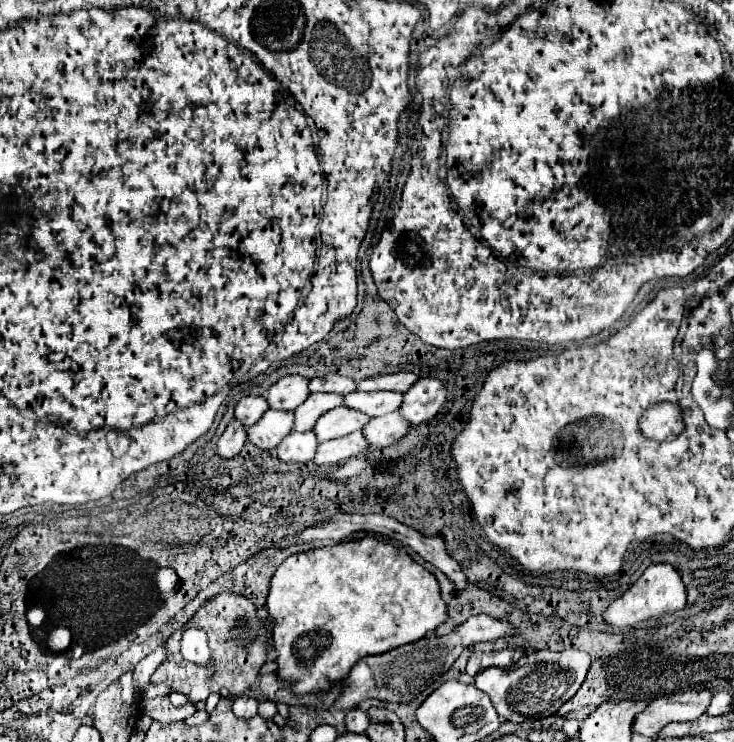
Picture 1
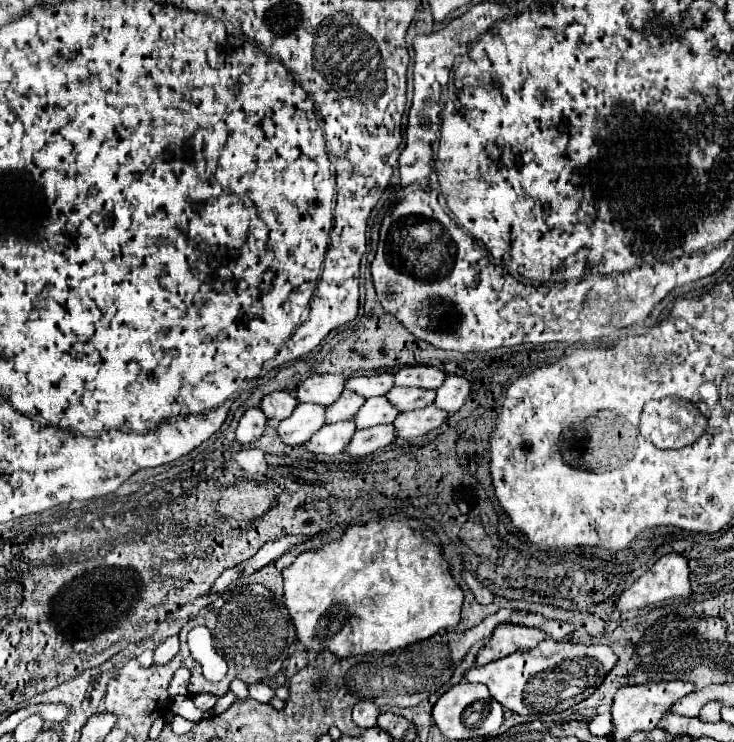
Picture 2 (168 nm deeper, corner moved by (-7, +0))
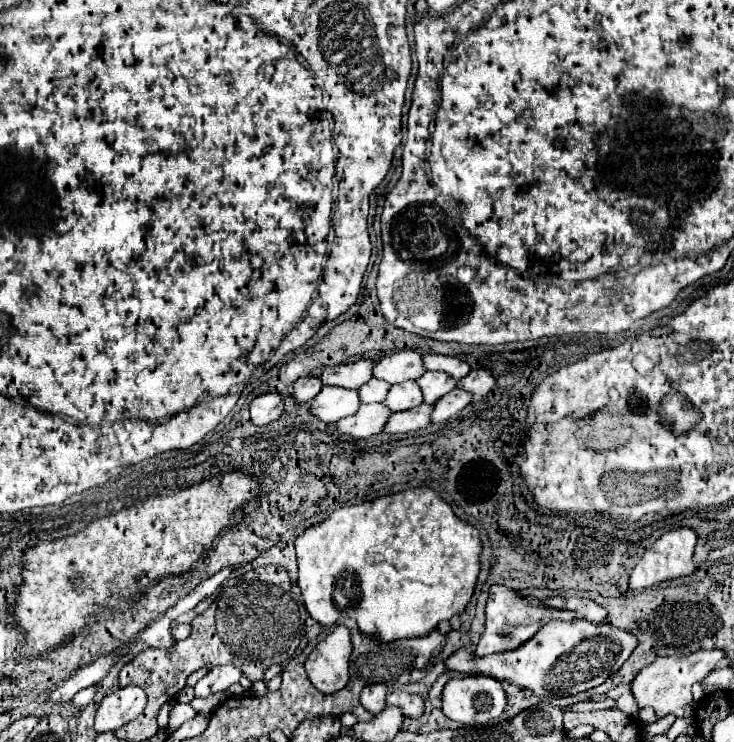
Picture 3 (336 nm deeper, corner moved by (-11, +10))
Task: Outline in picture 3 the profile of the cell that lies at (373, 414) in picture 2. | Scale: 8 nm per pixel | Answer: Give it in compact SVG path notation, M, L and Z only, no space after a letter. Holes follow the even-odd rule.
M414 380L394 384L388 392L388 398L386 398L386 404L390 406L392 412L402 412L402 410L416 408L422 402L424 402L424 396L420 392L420 386Z

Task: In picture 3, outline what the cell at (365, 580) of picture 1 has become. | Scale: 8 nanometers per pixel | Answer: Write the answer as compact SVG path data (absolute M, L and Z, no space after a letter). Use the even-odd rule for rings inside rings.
M428 486L408 488L358 506L342 506L326 520L304 530L296 540L300 590L310 616L324 626L334 626L340 618L350 616L364 634L386 642L424 636L438 622L464 612L480 574L480 552L480 532L462 522L450 504Z

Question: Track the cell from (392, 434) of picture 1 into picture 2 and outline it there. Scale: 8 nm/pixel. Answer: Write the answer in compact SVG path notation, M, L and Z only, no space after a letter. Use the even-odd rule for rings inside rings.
M426 406L412 412L400 412L394 420L396 438L416 440L418 436L424 436L426 432L438 428L446 418L448 414L436 406Z

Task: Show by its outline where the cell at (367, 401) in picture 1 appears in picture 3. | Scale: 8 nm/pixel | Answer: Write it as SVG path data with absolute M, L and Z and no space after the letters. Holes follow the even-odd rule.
M426 372L424 376L420 376L418 386L422 388L424 394L424 402L434 404L436 400L440 400L440 396L446 396L448 392L452 392L456 388L456 380L452 380L452 376L448 376L446 372Z

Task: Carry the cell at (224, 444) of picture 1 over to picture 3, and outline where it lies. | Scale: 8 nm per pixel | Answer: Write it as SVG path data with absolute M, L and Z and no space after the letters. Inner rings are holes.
M262 394L250 404L250 420L256 426L270 424L278 420L284 412L284 398L280 394Z

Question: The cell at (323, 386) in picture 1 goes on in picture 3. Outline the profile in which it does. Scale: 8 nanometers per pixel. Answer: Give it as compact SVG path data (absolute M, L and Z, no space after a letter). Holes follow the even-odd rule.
M402 350L390 356L384 356L376 368L374 368L374 378L386 380L388 384L400 384L406 380L416 380L426 372L422 354L414 350Z

